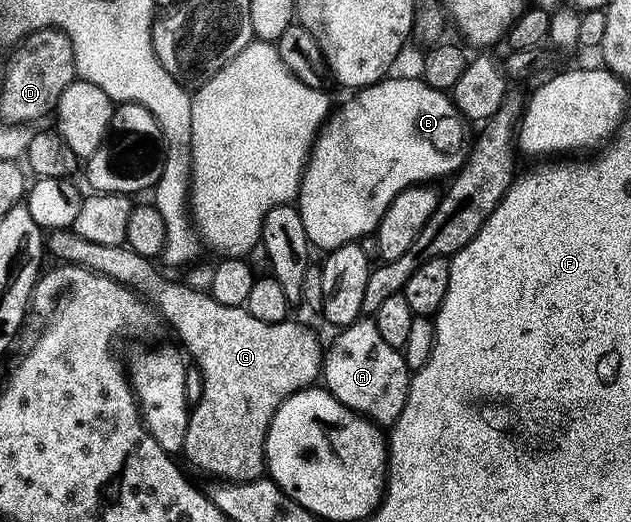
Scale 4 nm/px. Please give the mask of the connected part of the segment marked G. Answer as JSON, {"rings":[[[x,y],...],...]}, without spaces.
{"rings":[[[71,229],[48,231],[46,235],[46,251],[64,265],[83,267],[96,271],[99,275],[118,281],[123,287],[131,287],[137,293],[149,295],[151,306],[176,330],[180,338],[179,346],[186,352],[187,358],[194,362],[195,370],[200,373],[200,399],[191,408],[186,425],[186,441],[182,452],[192,467],[197,467],[204,475],[212,475],[213,480],[229,483],[245,483],[251,479],[259,479],[265,474],[264,442],[270,429],[270,421],[274,413],[294,393],[311,387],[321,378],[324,351],[322,343],[308,327],[300,323],[285,321],[271,323],[258,321],[258,317],[250,317],[245,306],[222,305],[214,301],[207,290],[195,291],[184,283],[175,283],[167,279],[153,260],[134,253],[127,245],[97,245],[94,241],[86,241],[78,237]]]}

